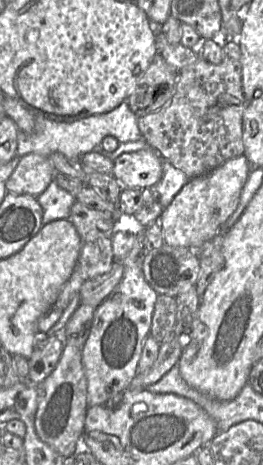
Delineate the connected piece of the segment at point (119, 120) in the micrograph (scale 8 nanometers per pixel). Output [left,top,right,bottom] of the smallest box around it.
[17,101,144,159]

